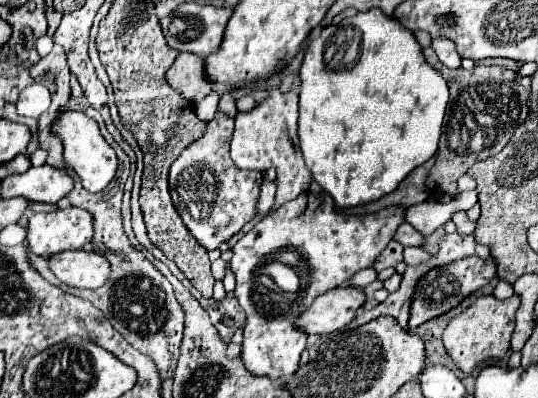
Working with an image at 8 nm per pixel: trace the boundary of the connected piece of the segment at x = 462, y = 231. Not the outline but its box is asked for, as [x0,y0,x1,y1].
[452,212,476,235]

